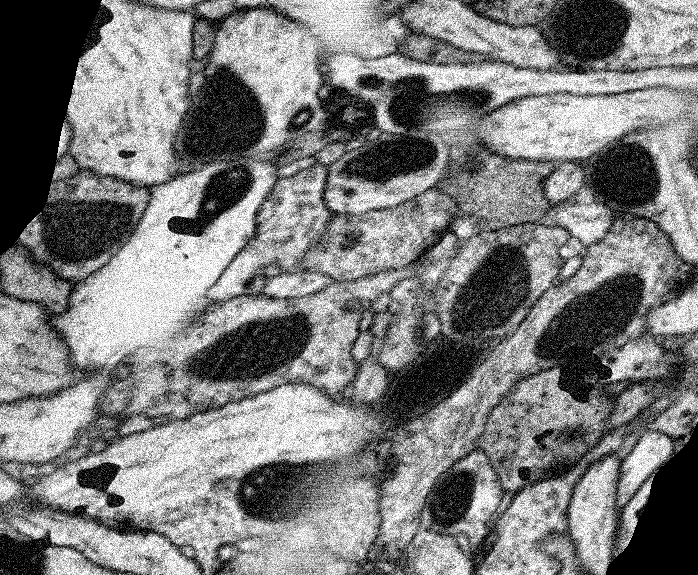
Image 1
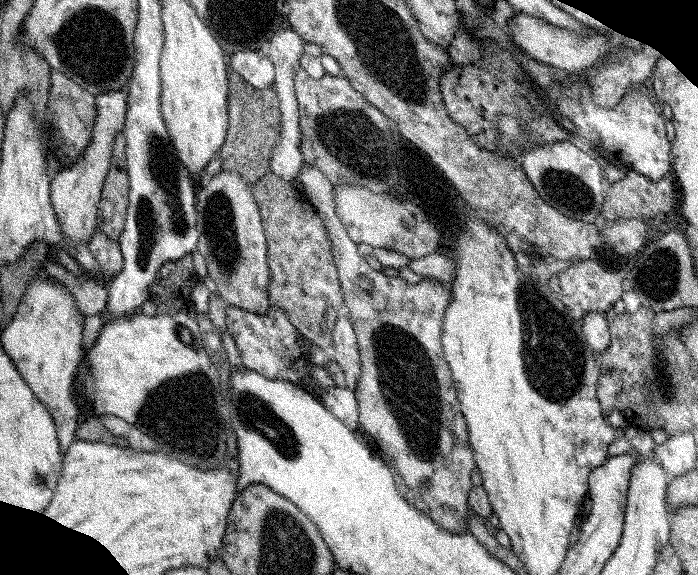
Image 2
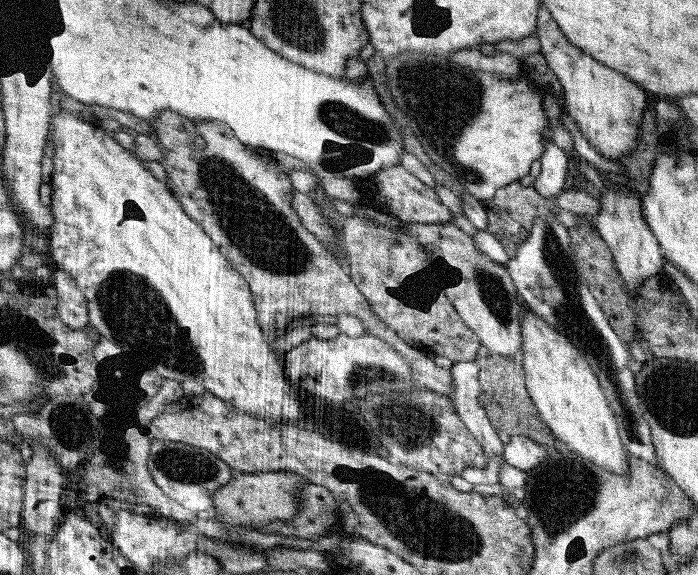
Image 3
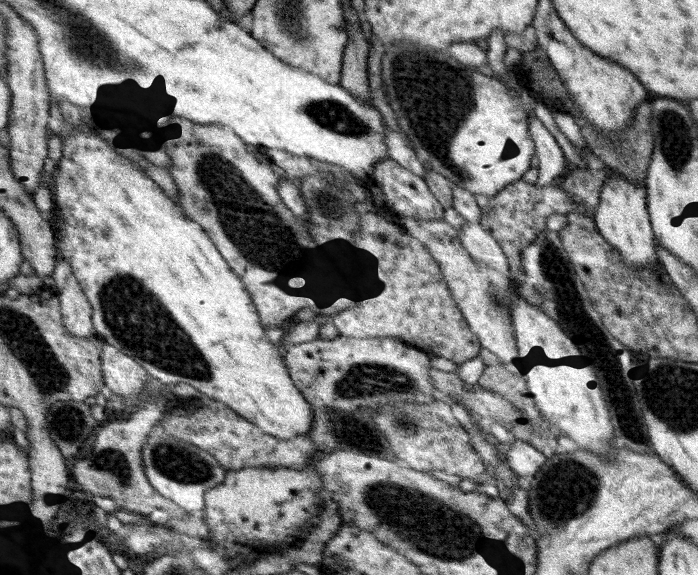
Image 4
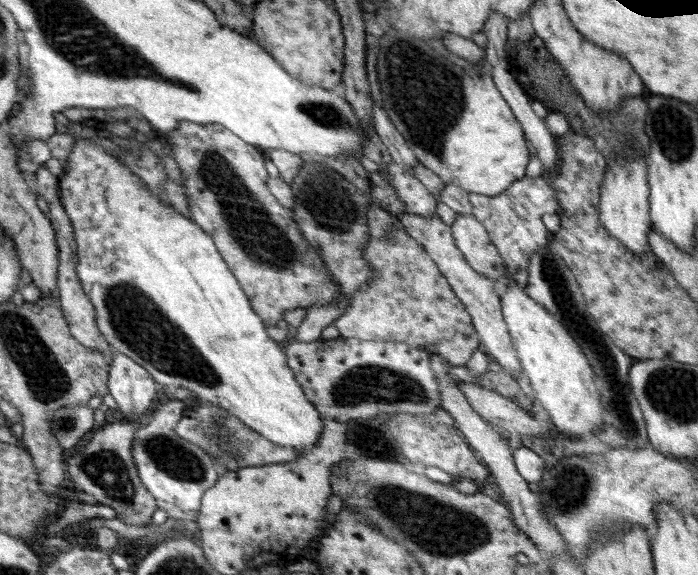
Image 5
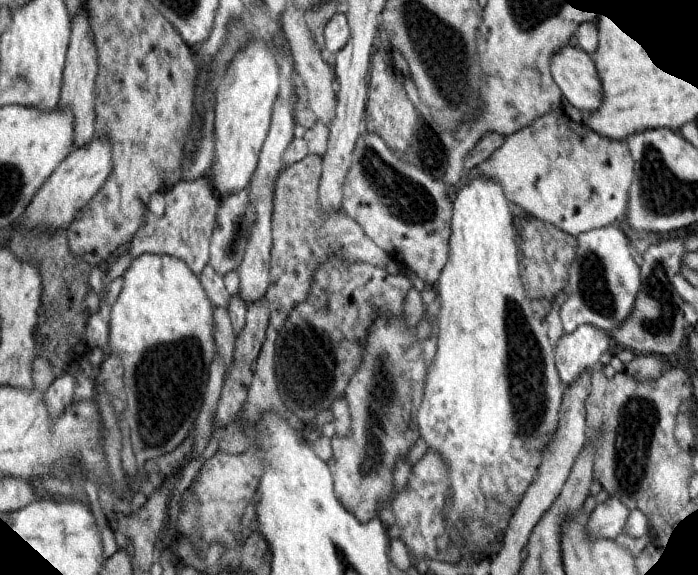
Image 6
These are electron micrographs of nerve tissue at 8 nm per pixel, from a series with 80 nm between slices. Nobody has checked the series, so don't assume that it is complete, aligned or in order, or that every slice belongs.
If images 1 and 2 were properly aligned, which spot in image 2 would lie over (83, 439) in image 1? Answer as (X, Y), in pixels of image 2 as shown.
(496, 557)

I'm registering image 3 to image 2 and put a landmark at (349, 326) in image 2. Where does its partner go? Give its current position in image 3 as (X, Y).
(333, 253)

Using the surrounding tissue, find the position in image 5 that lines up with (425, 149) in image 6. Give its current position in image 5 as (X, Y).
(385, 441)

